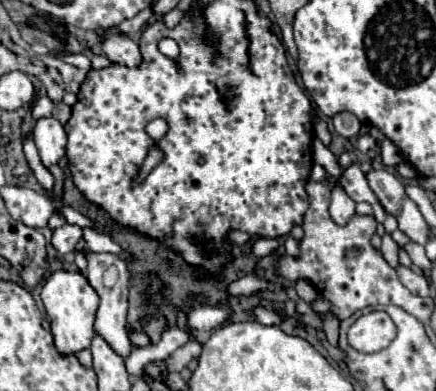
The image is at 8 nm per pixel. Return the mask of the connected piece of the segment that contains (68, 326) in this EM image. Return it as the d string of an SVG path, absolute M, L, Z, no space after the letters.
M57 270L53 272L41 290L41 300L45 304L47 320L51 322L51 334L53 342L59 350L59 354L79 354L81 350L91 346L91 340L95 336L93 320L99 304L97 292L89 286L87 278L79 272L69 270Z

